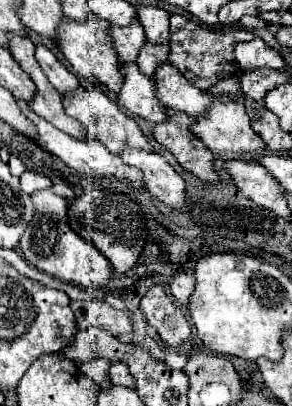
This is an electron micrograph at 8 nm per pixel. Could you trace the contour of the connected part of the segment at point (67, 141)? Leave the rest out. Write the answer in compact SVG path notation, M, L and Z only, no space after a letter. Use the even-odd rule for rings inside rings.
M20 102L20 106L22 106L22 110L26 112L26 116L36 124L40 146L44 144L44 150L48 150L50 154L58 156L66 166L70 166L70 168L74 168L74 170L78 170L78 172L84 172L84 174L86 174L86 168L88 168L90 172L96 172L96 174L100 174L100 176L126 178L126 180L130 180L130 182L136 182L138 186L144 186L142 172L140 172L138 168L134 168L134 166L124 164L122 158L118 158L116 154L110 154L110 152L106 150L106 146L102 146L102 142L98 142L98 140L78 140L78 138L74 138L74 136L70 136L70 134L66 134L66 132L54 128L54 126L52 126L50 122L46 122L44 118L38 118L38 116L30 110L30 106L28 106L26 102Z

